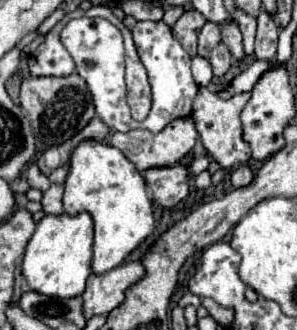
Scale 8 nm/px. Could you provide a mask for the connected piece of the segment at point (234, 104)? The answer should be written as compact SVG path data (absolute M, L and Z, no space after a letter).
M200 88L198 96L194 100L192 118L196 122L196 130L200 134L200 140L206 148L206 154L220 164L222 170L232 170L234 166L246 164L250 160L250 146L242 140L242 124L240 124L240 112L246 106L246 100L250 100L250 92L234 94L232 98L224 100L216 94L212 94L208 88Z

